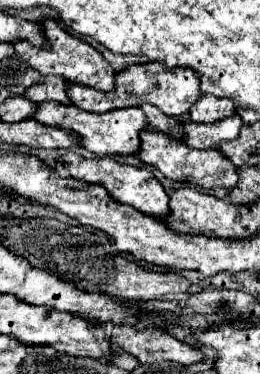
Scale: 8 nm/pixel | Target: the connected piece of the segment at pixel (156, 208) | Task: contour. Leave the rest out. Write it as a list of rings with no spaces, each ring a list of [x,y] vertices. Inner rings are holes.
[[[68,151],[54,161],[54,169],[60,177],[74,177],[74,179],[82,179],[82,181],[90,181],[90,183],[106,187],[106,191],[110,193],[110,197],[114,201],[132,205],[132,207],[140,209],[142,213],[148,213],[148,215],[154,215],[154,217],[160,217],[160,219],[168,215],[168,195],[162,189],[162,185],[152,177],[152,171],[148,171],[144,167],[140,167],[140,169],[130,167],[130,165],[120,163],[112,157],[86,159],[82,155],[76,155],[74,151]],[[150,187],[156,187],[156,191],[150,189]],[[150,191],[152,191],[152,195],[150,195]]]

